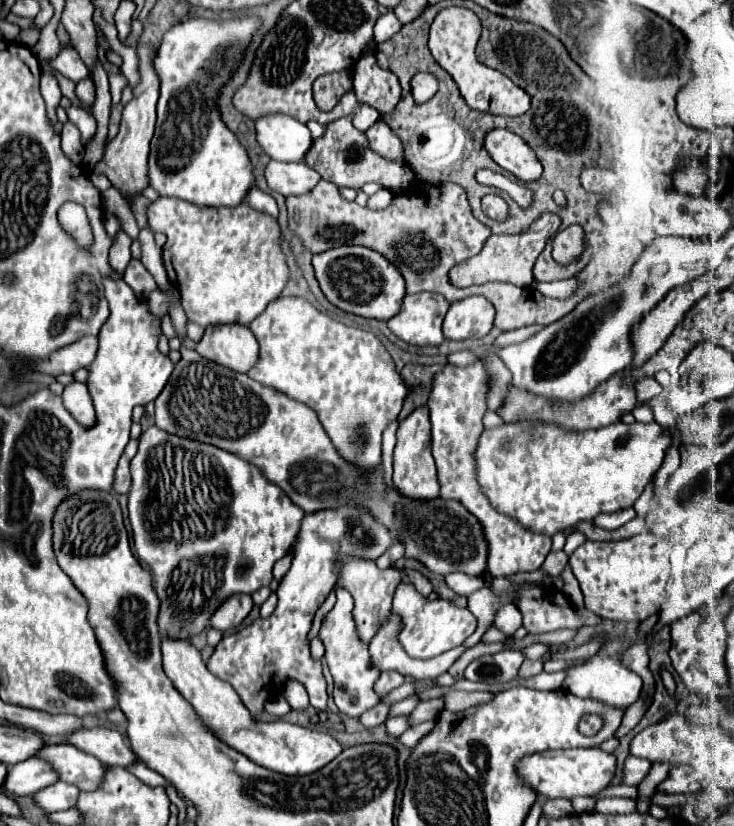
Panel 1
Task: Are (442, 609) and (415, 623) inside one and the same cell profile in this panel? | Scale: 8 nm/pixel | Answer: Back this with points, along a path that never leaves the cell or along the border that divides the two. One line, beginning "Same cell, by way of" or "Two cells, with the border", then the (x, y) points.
Same cell, by way of (433, 620)

